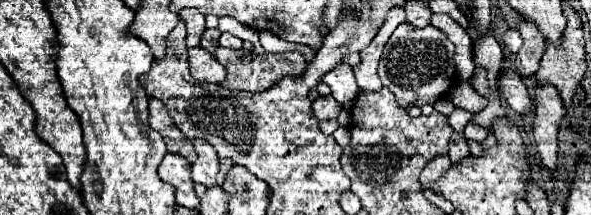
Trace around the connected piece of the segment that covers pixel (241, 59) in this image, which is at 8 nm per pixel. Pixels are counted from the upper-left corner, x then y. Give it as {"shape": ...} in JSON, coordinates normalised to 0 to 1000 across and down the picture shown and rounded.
{"shape":[[[367,219],[364,265],[371,293],[381,302],[384,321],[384,358],[381,386],[374,386],[377,405],[391,414],[391,423],[448,423],[455,405],[462,405],[472,367],[486,358],[486,349],[509,349],[519,312],[516,256],[506,237],[486,237],[486,247],[448,247],[448,256],[435,256],[415,228],[387,228],[387,219]]]}

